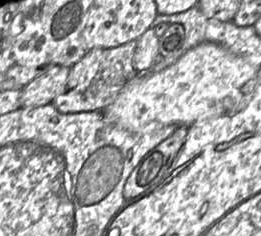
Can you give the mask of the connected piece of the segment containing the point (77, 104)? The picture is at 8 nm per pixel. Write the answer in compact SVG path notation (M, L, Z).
M136 40L115 48L94 48L75 63L71 69L62 94L53 104L62 114L102 111L111 104L123 87L138 73L133 67L133 56L137 47Z

